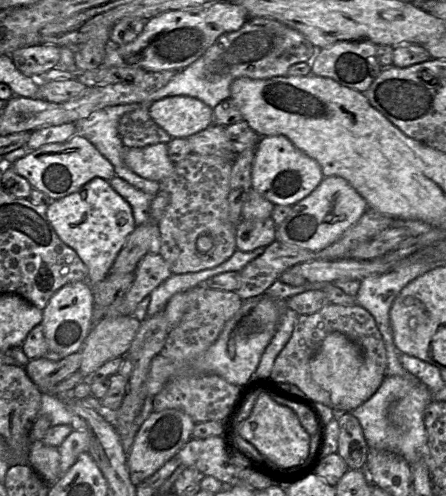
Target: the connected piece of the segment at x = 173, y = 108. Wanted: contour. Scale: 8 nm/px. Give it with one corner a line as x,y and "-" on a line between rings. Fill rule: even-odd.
186,95
157,100
148,106
148,112
171,138
188,138
214,124
213,108

